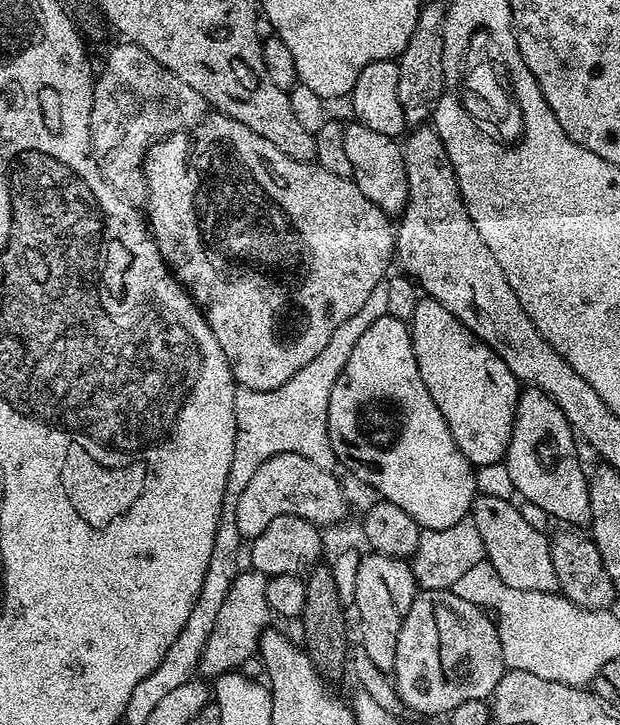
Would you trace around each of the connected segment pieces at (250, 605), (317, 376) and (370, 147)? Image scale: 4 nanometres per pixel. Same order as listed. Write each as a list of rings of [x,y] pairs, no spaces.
[[[241,574],[230,586],[230,594],[226,594],[226,602],[222,603],[218,622],[214,626],[206,642],[206,650],[202,650],[202,658],[198,669],[204,678],[215,678],[227,672],[240,670],[247,659],[255,657],[260,650],[260,608],[262,612],[262,580],[259,575]]]
[[[387,279],[378,282],[378,286],[374,286],[374,294],[370,294],[370,298],[366,298],[366,306],[362,306],[362,310],[358,314],[354,314],[354,318],[346,318],[346,322],[342,322],[342,326],[338,326],[338,330],[334,330],[334,338],[330,338],[326,350],[322,350],[322,354],[318,354],[318,358],[314,358],[314,362],[310,362],[308,366],[302,366],[302,370],[298,370],[298,374],[294,374],[294,378],[290,378],[290,382],[286,382],[281,388],[265,392],[237,387],[234,398],[234,414],[236,415],[234,462],[230,462],[230,478],[224,482],[224,490],[229,497],[243,497],[246,486],[250,483],[250,477],[258,470],[258,466],[262,466],[262,462],[274,458],[274,454],[286,454],[287,452],[302,454],[302,458],[314,462],[314,466],[322,466],[322,470],[327,472],[332,472],[337,467],[338,461],[328,433],[330,390],[334,390],[334,382],[338,382],[346,362],[350,362],[350,354],[354,352],[358,338],[362,338],[362,334],[366,334],[366,330],[370,330],[370,326],[374,326],[374,322],[378,322],[378,318],[389,315],[391,308],[388,307],[392,304],[390,284]]]
[[[351,122],[344,128],[344,156],[352,167],[351,179],[356,181],[358,190],[374,202],[389,217],[396,218],[408,204],[408,183],[406,182],[406,166],[401,145],[386,134],[378,134],[378,130],[370,130],[370,126],[359,122]]]

